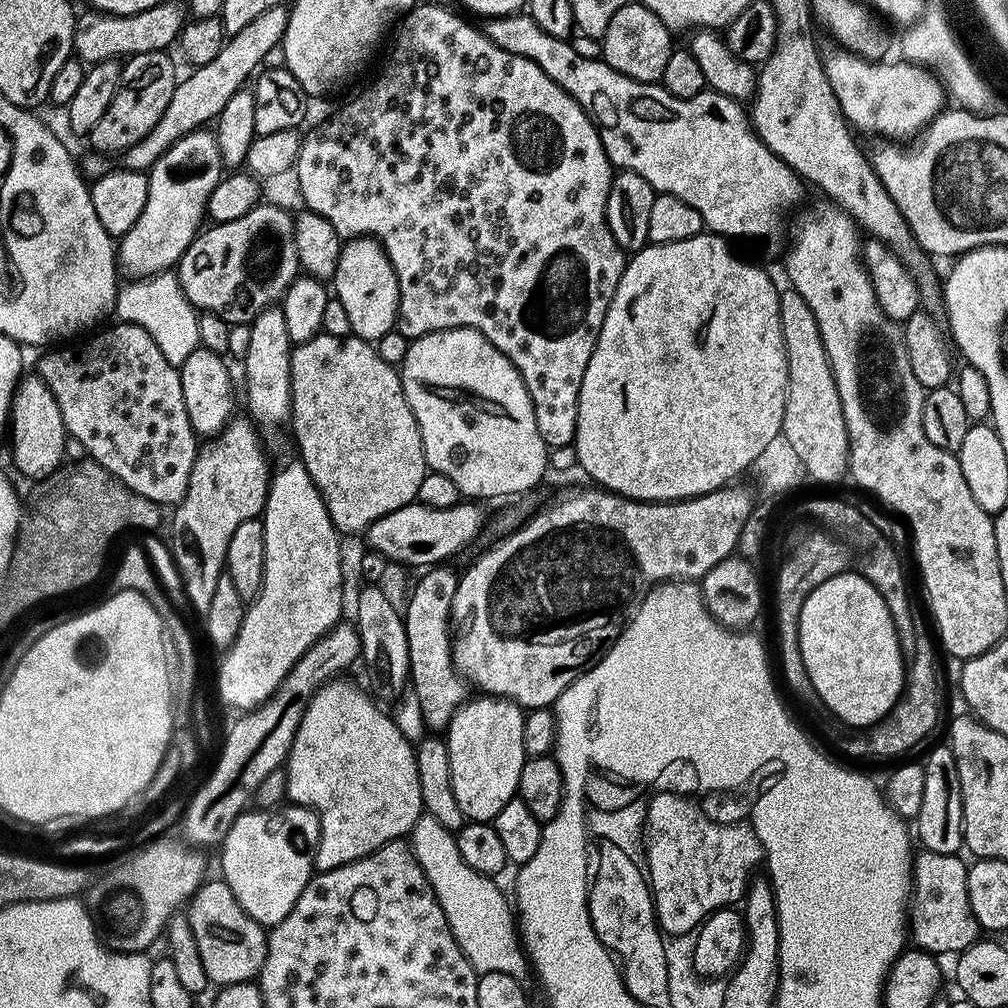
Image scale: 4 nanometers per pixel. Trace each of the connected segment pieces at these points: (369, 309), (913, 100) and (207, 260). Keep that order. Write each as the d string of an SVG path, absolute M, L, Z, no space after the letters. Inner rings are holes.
M371 237L349 239L342 247L332 279L335 299L342 302L353 335L374 344L395 329L399 315L400 287L393 264L376 240Z
M835 49L823 57L824 73L838 98L844 119L855 131L880 134L888 140L917 137L938 116L946 90L927 67L898 60L890 64L871 62L847 49Z
M261 202L242 218L225 224L213 223L205 227L188 247L178 265L180 289L186 294L192 307L200 312L219 312L229 324L251 324L266 309L279 305L286 290L302 269L298 262L298 246L294 242L296 222L293 213L276 204Z

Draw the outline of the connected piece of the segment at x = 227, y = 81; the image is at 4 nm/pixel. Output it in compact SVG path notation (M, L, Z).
M283 3L270 10L262 10L262 14L254 18L254 22L246 22L242 30L231 33L225 39L222 50L218 50L218 58L193 67L192 73L185 80L183 77L177 83L174 94L170 98L170 106L166 106L166 114L158 118L158 126L154 126L154 130L150 130L150 134L146 134L142 142L123 149L123 167L134 172L151 169L152 164L158 162L161 154L171 144L178 142L178 138L182 138L188 132L203 129L208 126L208 123L211 125L219 117L226 102L234 98L236 91L245 87L253 79L254 73L263 65L266 54L282 44L284 31L288 25L288 13L289 9Z

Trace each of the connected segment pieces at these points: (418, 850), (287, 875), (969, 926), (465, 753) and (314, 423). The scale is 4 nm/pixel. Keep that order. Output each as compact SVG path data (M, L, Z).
M421 813L408 840L442 906L442 914L446 914L446 922L472 969L477 974L510 974L510 978L527 981L528 962L520 949L516 920L512 917L512 908L503 890L496 885L497 881L466 866L466 862L462 862L462 854L458 854L455 835L428 813Z
M284 807L241 812L218 848L222 879L238 898L238 906L265 926L282 922L294 910L294 902L314 875L314 849L320 842L320 817L313 809Z
M927 850L921 851L915 857L913 866L912 866L912 895L910 897L910 940L912 940L917 949L921 952L931 952L937 957L945 958L953 952L953 954L959 954L966 951L969 946L976 943L977 940L981 939L982 929L978 918L974 918L974 910L970 910L970 894L966 890L966 875L962 874L965 871L966 864L965 861L960 861L961 857L959 855L951 856L950 854L938 854L937 852L930 852Z
M487 694L477 697L477 700L469 699L461 704L456 711L446 729L446 743L454 798L458 798L462 814L472 822L490 822L498 810L506 806L506 802L518 796L520 775L526 759L523 748L526 712L512 700Z
M300 356L289 358L292 383L290 429L300 447L298 459L320 491L336 531L341 534L363 533L378 518L413 503L418 486L422 486L422 478L430 471L424 457L418 422L406 402L400 373L393 365L382 362L380 356L372 360L368 358L368 362L358 362L350 374L340 374L336 368L312 368L312 360L298 358Z

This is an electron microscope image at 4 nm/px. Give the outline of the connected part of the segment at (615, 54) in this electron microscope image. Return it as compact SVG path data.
M629 2L614 14L614 18L610 18L610 26L606 26L606 34L602 38L602 59L614 70L626 74L626 78L655 84L662 78L662 70L666 70L666 62L674 50L672 40L673 33L661 22L658 14L651 12L642 2Z

